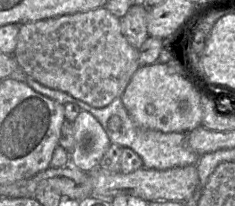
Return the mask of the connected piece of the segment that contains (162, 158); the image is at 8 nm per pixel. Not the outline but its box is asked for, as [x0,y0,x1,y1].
[24,76,200,170]

